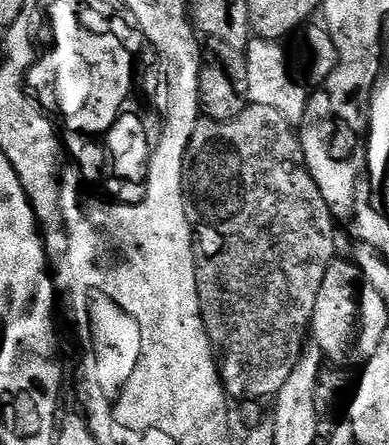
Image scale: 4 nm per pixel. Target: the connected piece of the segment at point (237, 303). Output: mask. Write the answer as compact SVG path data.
M251 102L231 120L199 119L196 130L192 130L192 138L188 142L188 150L182 163L182 193L186 195L186 217L189 218L190 228L194 232L194 269L196 290L200 298L200 314L214 351L214 358L218 362L218 373L222 385L226 387L227 397L234 399L235 396L238 402L258 402L261 401L261 396L277 397L284 382L288 382L292 370L296 370L296 362L300 362L302 352L307 346L308 337L311 335L310 323L316 310L316 298L320 294L320 286L324 286L324 274L328 274L330 265L336 260L336 243L333 242L336 221L328 202L324 202L324 194L320 194L320 186L316 186L305 164L304 150L301 149L295 125L289 124L284 115L272 106Z

